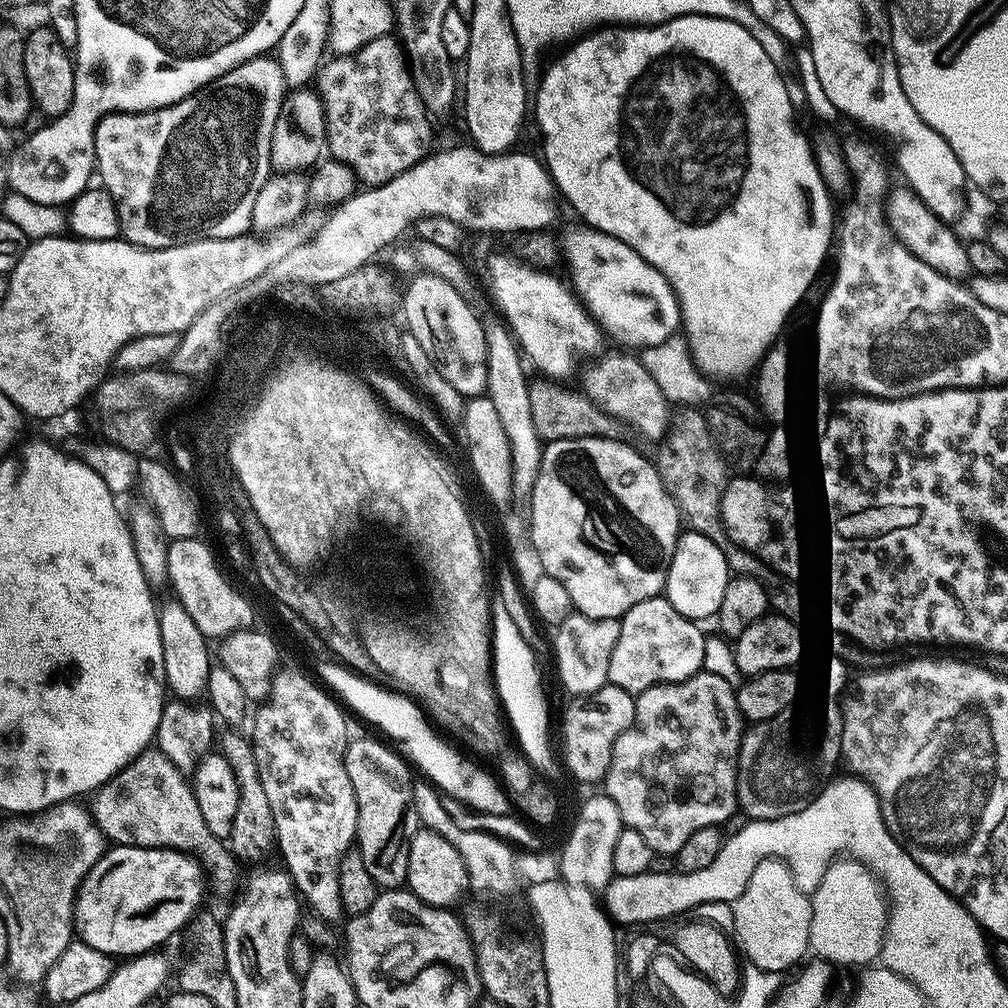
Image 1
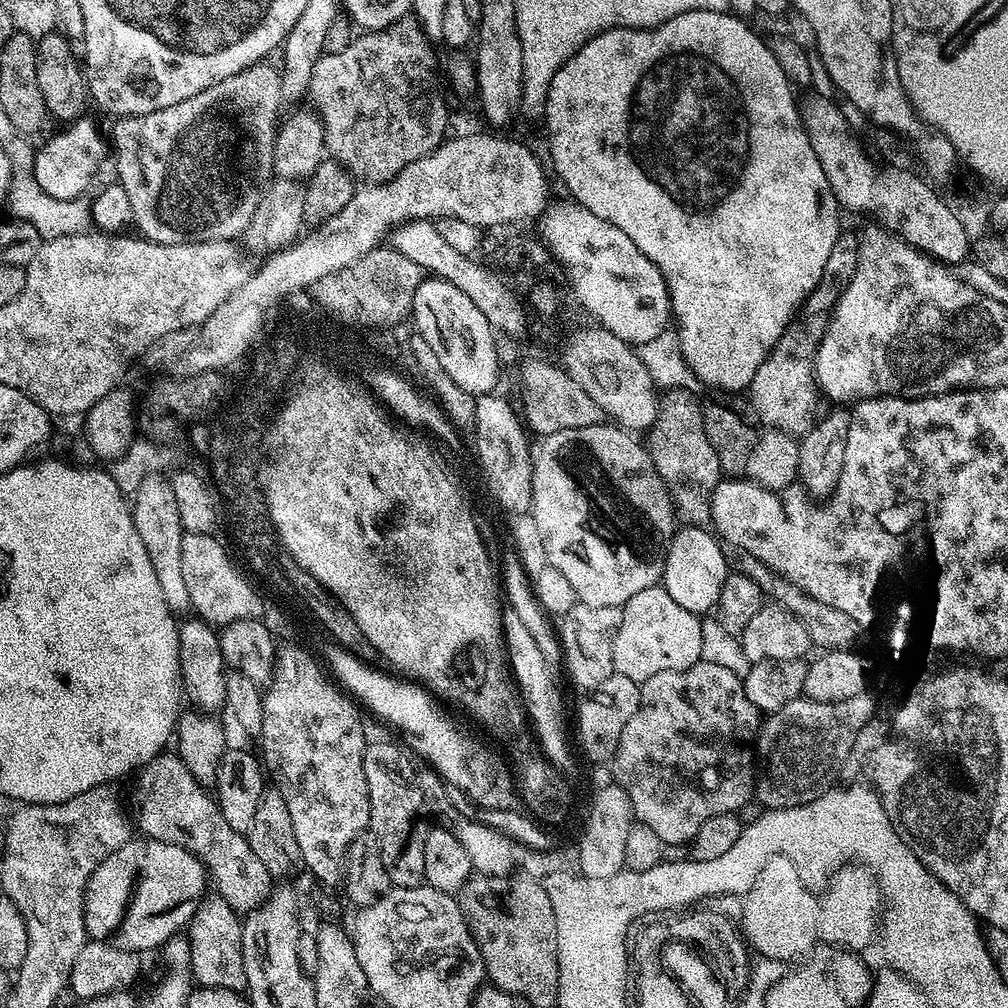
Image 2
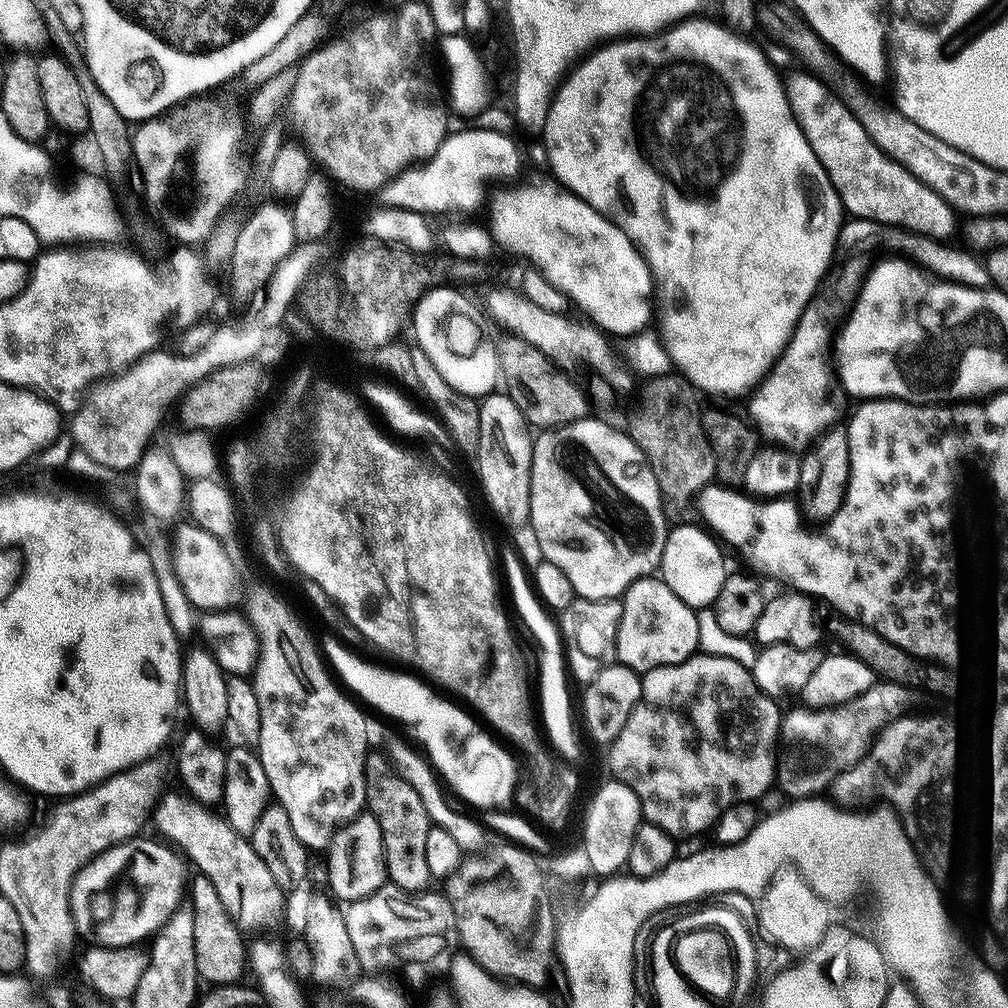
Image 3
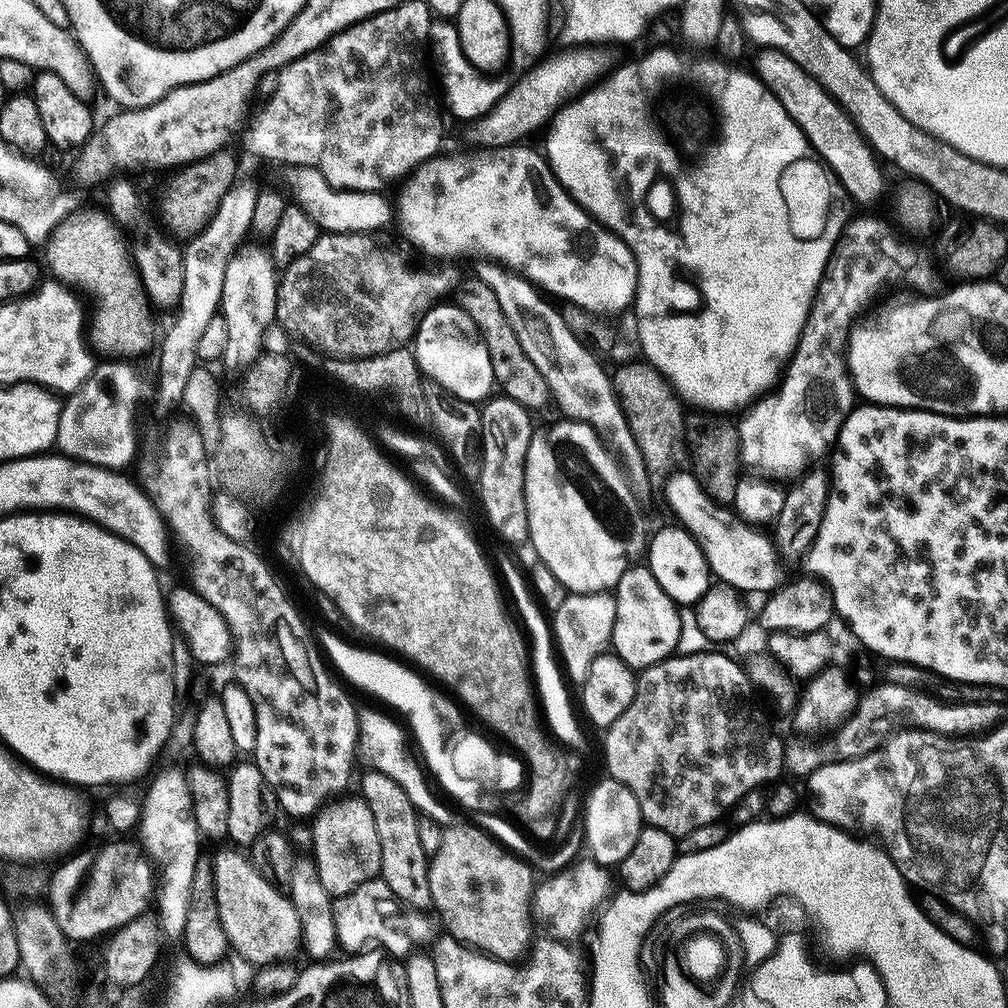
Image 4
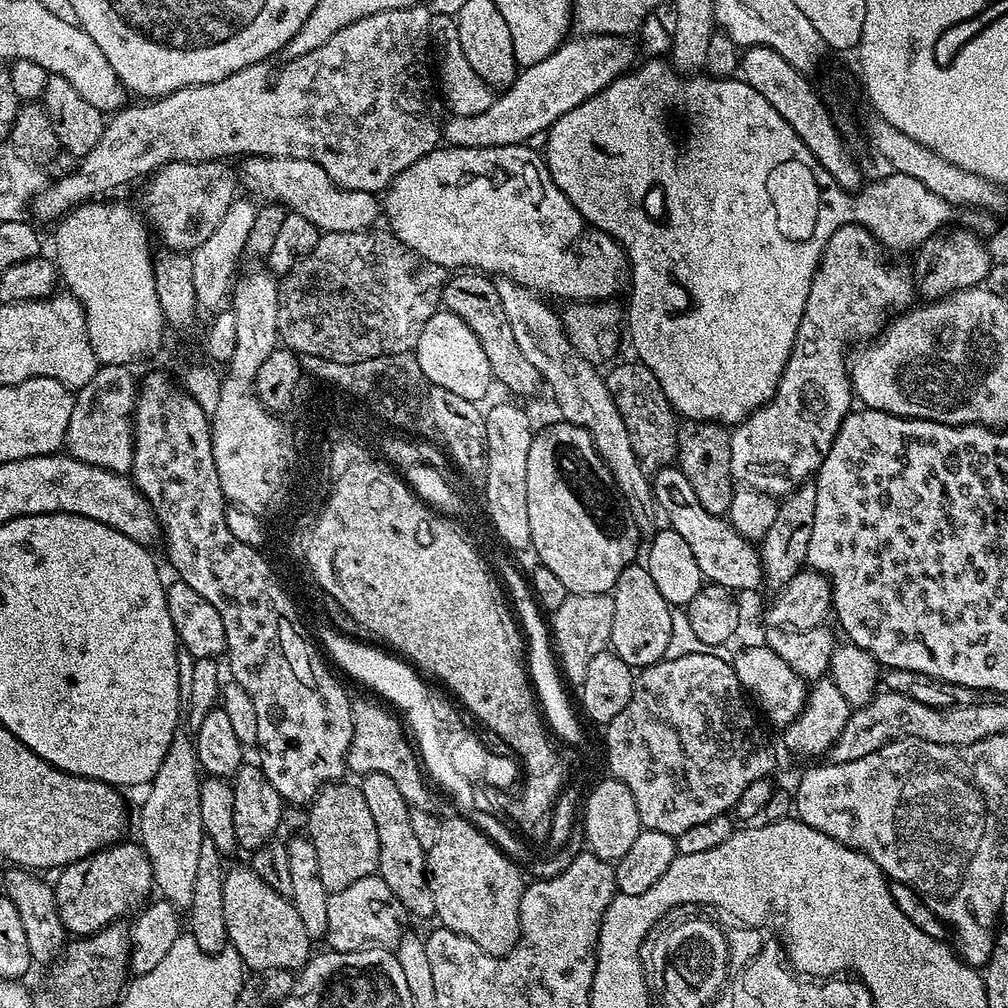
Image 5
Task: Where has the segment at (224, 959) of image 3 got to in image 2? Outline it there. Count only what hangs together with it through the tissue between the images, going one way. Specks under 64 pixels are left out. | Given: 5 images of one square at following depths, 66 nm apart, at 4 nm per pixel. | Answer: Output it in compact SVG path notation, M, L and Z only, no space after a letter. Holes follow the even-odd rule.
M212 890L209 896L199 897L200 905L188 924L186 939L190 946L192 979L201 988L232 988L235 992L245 991L248 979L244 973L242 954L242 920L220 893Z

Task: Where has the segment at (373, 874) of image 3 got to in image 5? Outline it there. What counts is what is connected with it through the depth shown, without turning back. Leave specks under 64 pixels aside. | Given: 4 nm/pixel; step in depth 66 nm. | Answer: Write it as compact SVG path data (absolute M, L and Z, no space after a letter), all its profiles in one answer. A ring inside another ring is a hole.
M333 782L324 785L311 801L308 812L308 830L306 836L312 841L314 850L317 851L318 874L325 890L331 894L338 890L346 890L358 878L366 878L373 875L378 869L378 829L374 826L374 817L366 806L366 798L362 798L359 787L355 783Z

